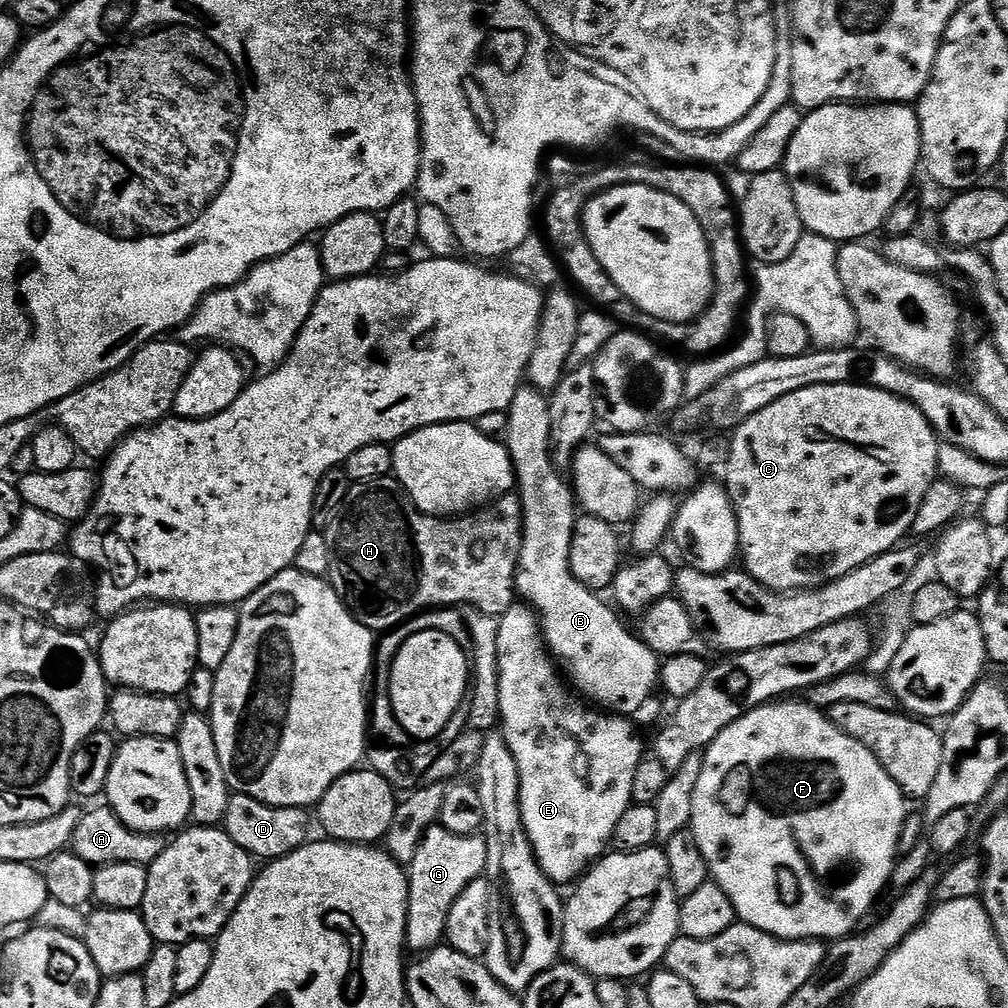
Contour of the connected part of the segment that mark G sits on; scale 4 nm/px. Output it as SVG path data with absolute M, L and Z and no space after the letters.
M433 826L426 830L418 846L418 854L414 854L411 864L407 865L408 873L408 913L406 914L406 944L416 954L432 951L444 940L446 918L450 918L450 906L458 899L458 894L466 890L470 882L481 879L486 873L486 842L483 835L459 836L450 834L450 830Z

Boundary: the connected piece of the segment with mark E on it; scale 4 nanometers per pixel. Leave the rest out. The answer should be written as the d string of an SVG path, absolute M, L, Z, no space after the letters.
M516 602L513 608L507 608L505 607L503 609L503 612L505 610L504 617L502 612L498 620L498 662L500 663L500 681L498 682L498 690L500 691L500 719L498 721L498 728L503 735L506 746L510 746L510 754L514 756L514 762L517 763L522 822L524 823L526 834L530 838L530 846L536 855L536 861L540 863L540 869L548 875L548 879L553 884L563 886L563 884L569 883L568 885L571 885L573 882L579 881L580 877L601 856L609 851L610 841L614 834L614 826L618 826L622 814L626 814L628 807L633 804L632 783L634 782L634 773L638 770L638 762L646 755L646 748L644 748L643 742L636 737L636 728L632 725L633 721L629 717L609 714L604 710L597 710L595 707L585 703L579 695L569 691L545 645L542 635L542 625L537 613L523 602Z

